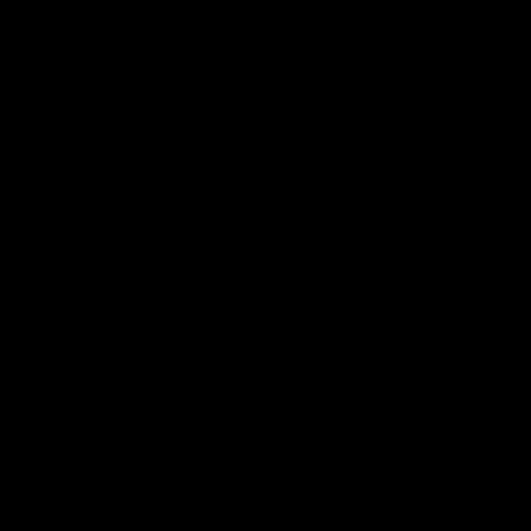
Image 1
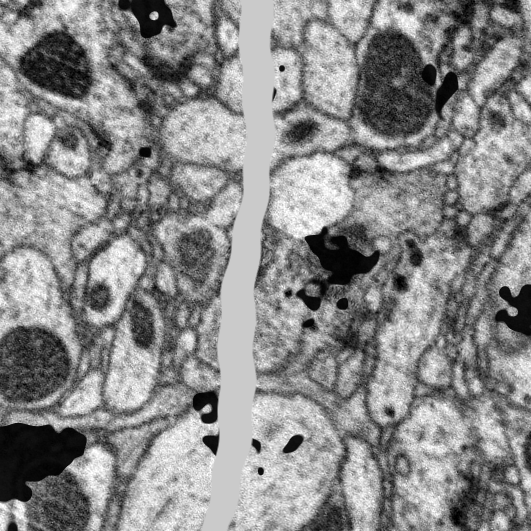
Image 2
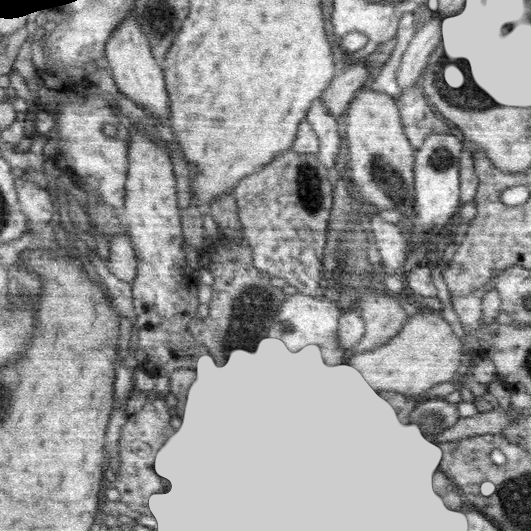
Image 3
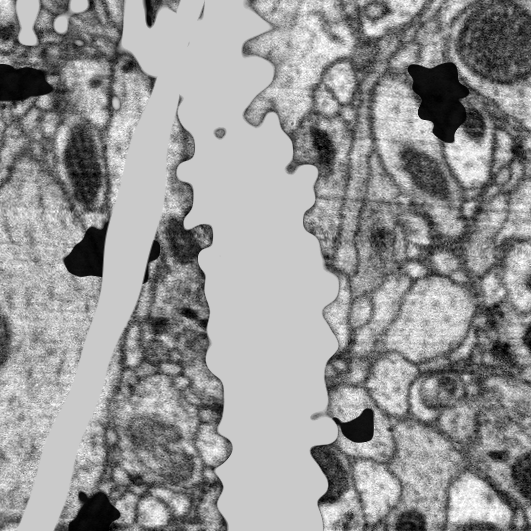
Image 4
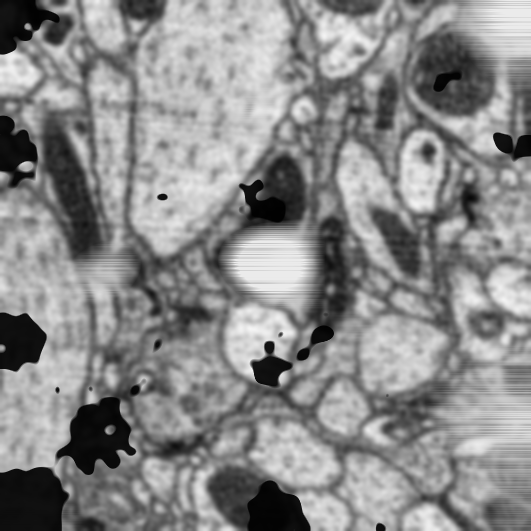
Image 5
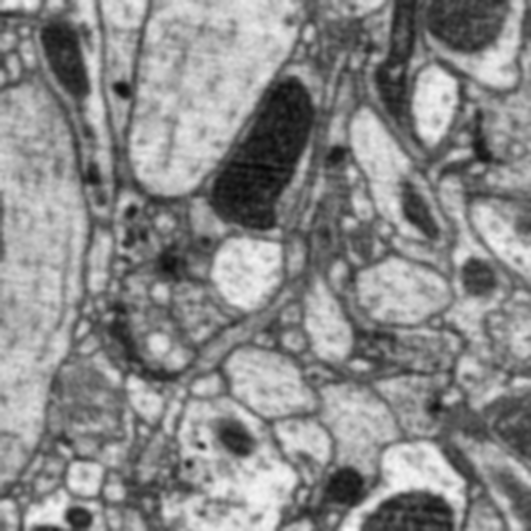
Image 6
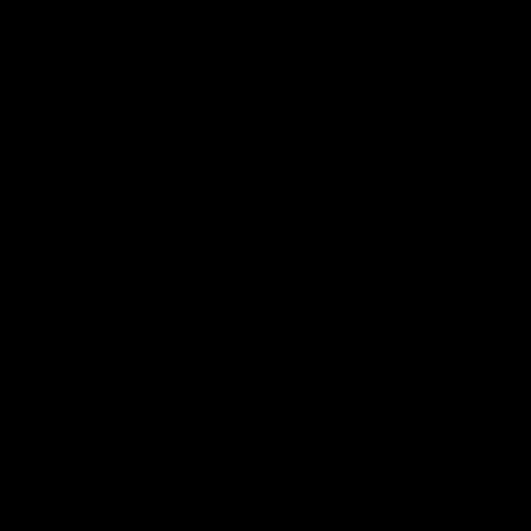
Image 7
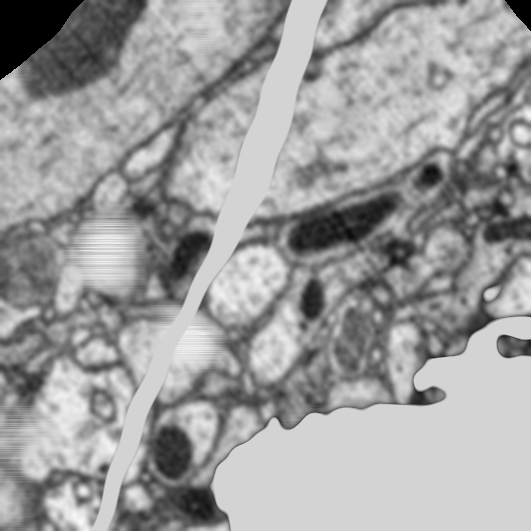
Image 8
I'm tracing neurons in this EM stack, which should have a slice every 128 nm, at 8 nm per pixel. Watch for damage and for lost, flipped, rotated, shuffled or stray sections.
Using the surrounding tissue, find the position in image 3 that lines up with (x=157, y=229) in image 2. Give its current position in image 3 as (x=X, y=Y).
(x=408, y=258)

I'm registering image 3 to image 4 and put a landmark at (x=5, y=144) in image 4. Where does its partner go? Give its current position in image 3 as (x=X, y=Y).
(x=21, y=196)

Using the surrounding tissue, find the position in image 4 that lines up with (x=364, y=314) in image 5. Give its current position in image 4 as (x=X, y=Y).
(x=408, y=275)

